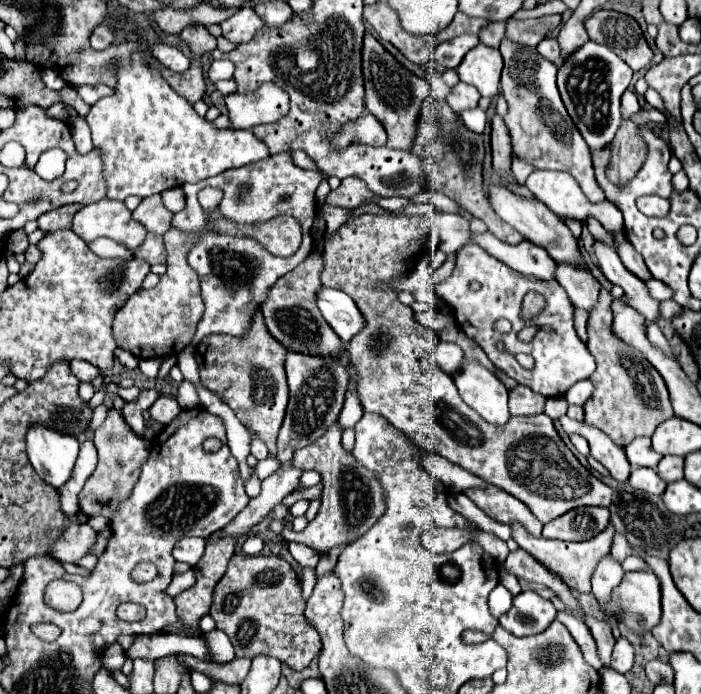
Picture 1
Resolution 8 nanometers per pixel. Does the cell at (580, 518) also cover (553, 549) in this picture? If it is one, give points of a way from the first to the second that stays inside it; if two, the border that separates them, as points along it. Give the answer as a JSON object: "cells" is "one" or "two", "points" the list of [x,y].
{"cells":"two","points":[[542,537],[568,542],[583,542],[603,532],[608,527],[608,524],[611,523]]}

